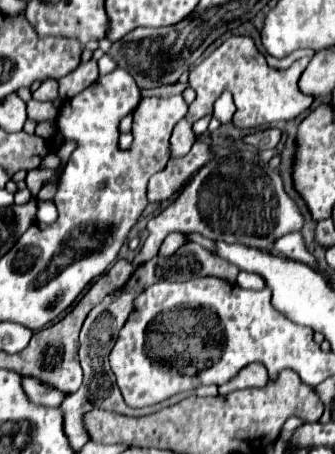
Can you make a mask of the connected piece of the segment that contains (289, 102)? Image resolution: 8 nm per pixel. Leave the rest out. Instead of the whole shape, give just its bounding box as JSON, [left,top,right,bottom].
[170,35,314,157]

